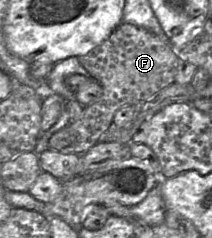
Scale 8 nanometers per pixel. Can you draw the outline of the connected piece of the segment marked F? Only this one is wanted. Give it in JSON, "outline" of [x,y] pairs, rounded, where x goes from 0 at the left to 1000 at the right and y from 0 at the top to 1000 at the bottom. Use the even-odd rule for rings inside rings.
{"outline":[[[575,92],[514,155],[420,223],[373,239],[387,282],[481,366],[476,408],[396,445],[382,492],[255,559],[231,630],[292,647],[392,647],[476,592],[476,567],[533,517],[557,458],[693,424],[755,378],[821,349],[840,218],[792,176],[759,172],[708,130]]]}

